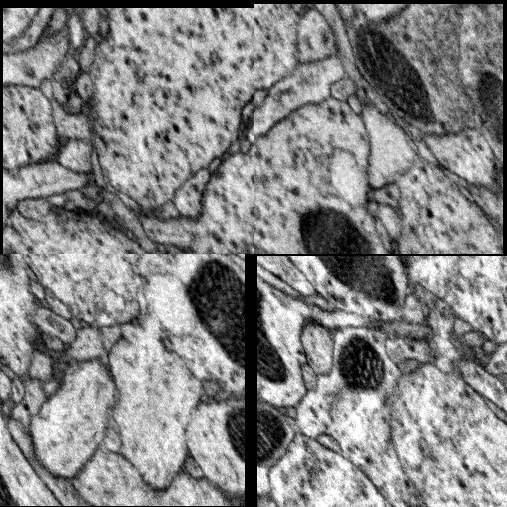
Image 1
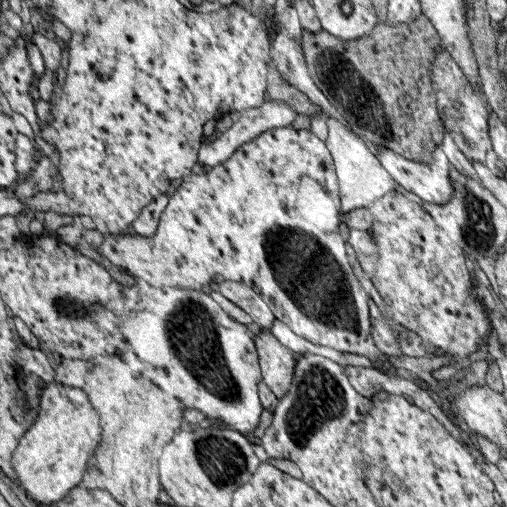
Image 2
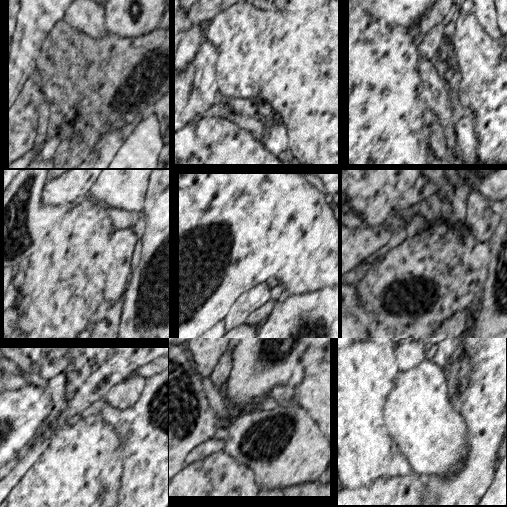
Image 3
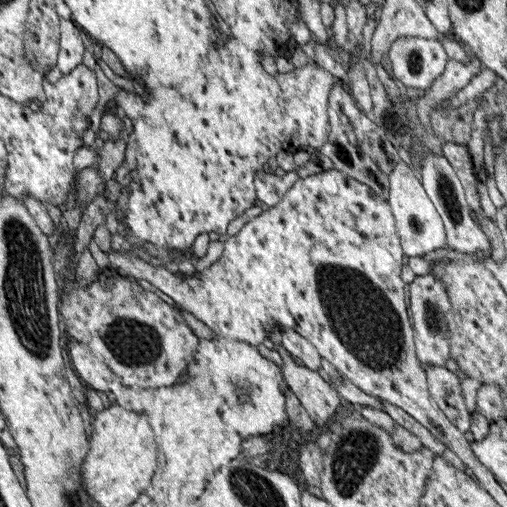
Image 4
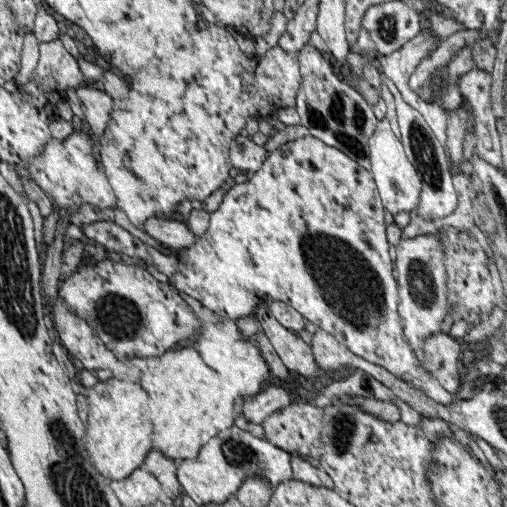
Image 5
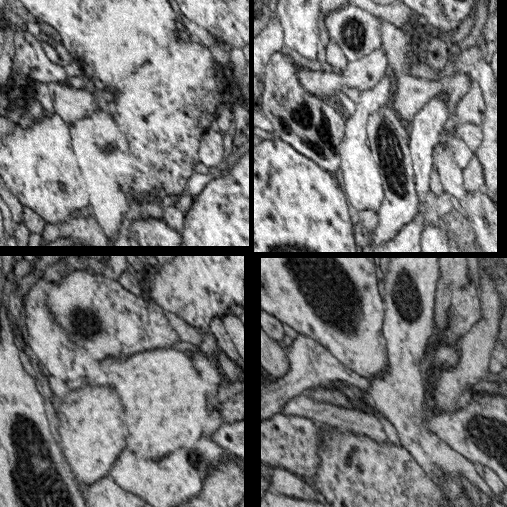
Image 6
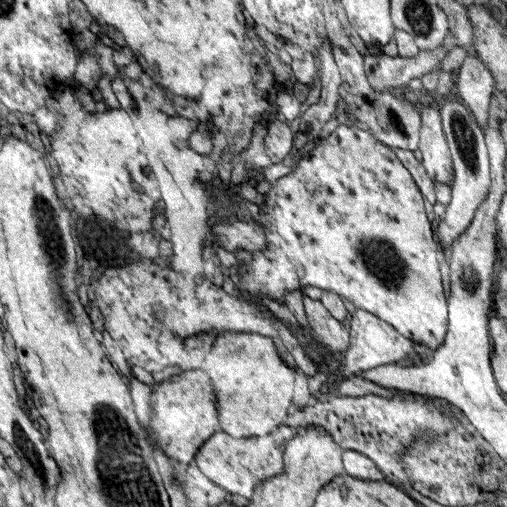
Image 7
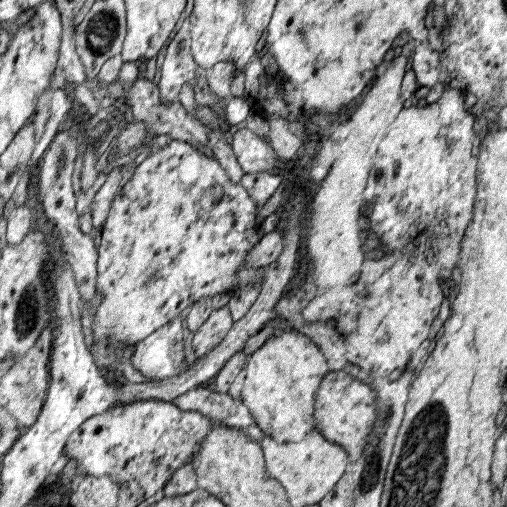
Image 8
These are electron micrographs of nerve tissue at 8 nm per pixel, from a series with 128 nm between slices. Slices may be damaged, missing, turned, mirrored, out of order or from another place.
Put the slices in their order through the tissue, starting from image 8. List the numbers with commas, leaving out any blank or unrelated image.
8, 7, 6, 5, 4, 3, 2, 1

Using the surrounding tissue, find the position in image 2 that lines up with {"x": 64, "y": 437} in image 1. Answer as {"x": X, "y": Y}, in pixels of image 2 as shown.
{"x": 31, "y": 467}

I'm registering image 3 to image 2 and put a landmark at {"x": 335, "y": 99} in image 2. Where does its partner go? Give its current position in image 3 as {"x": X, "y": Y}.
{"x": 158, "y": 94}

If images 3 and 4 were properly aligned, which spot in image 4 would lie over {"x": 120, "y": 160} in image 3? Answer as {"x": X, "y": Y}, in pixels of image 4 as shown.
{"x": 422, "y": 206}

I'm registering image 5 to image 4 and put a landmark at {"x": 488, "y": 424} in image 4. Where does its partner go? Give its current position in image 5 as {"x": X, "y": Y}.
{"x": 470, "y": 380}

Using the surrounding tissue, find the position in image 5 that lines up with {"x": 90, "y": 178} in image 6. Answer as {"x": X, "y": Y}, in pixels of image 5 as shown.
{"x": 125, "y": 183}

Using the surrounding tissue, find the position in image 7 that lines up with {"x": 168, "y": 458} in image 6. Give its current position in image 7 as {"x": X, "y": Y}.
{"x": 245, "y": 441}

